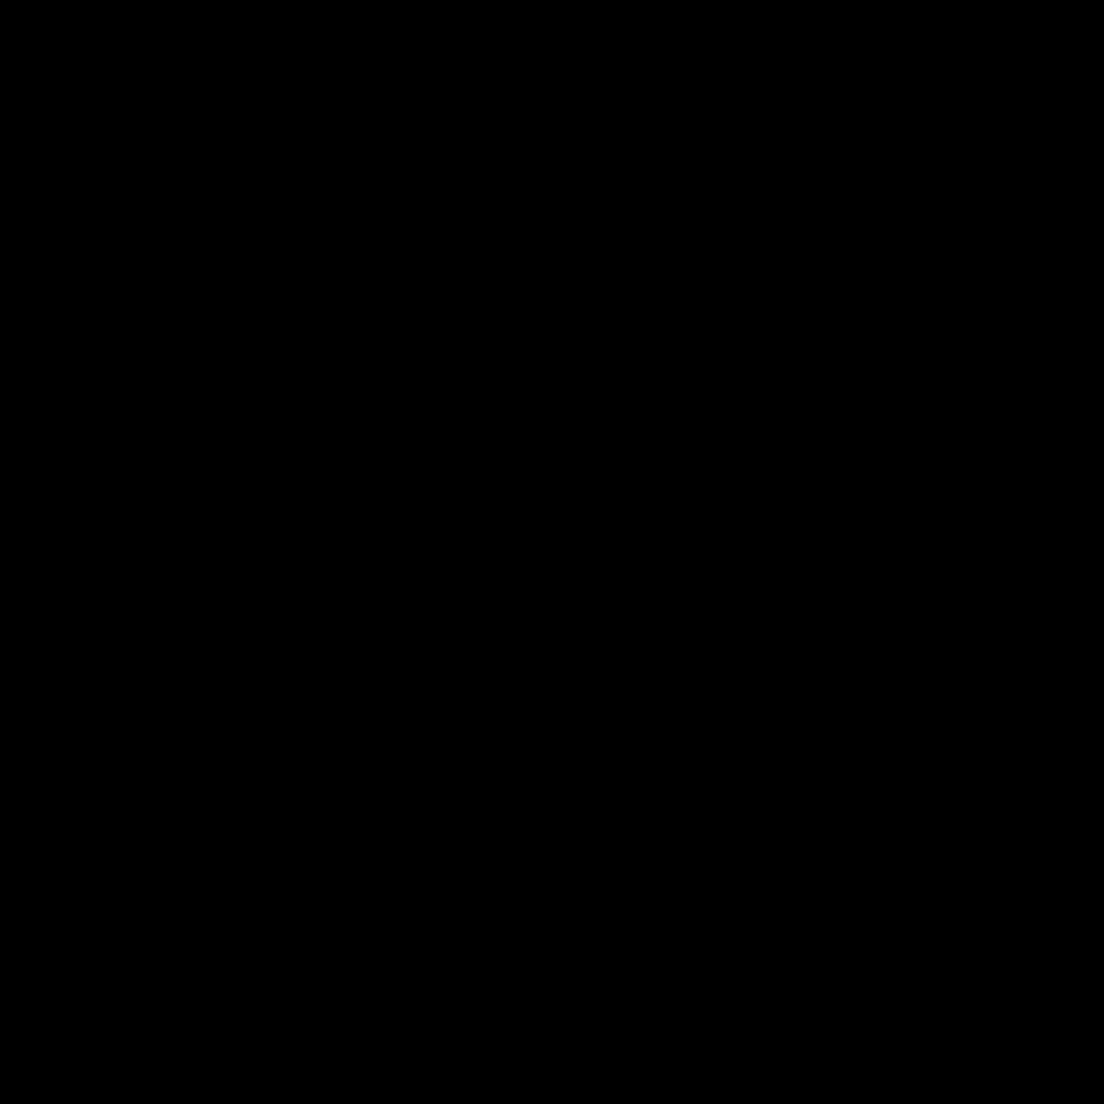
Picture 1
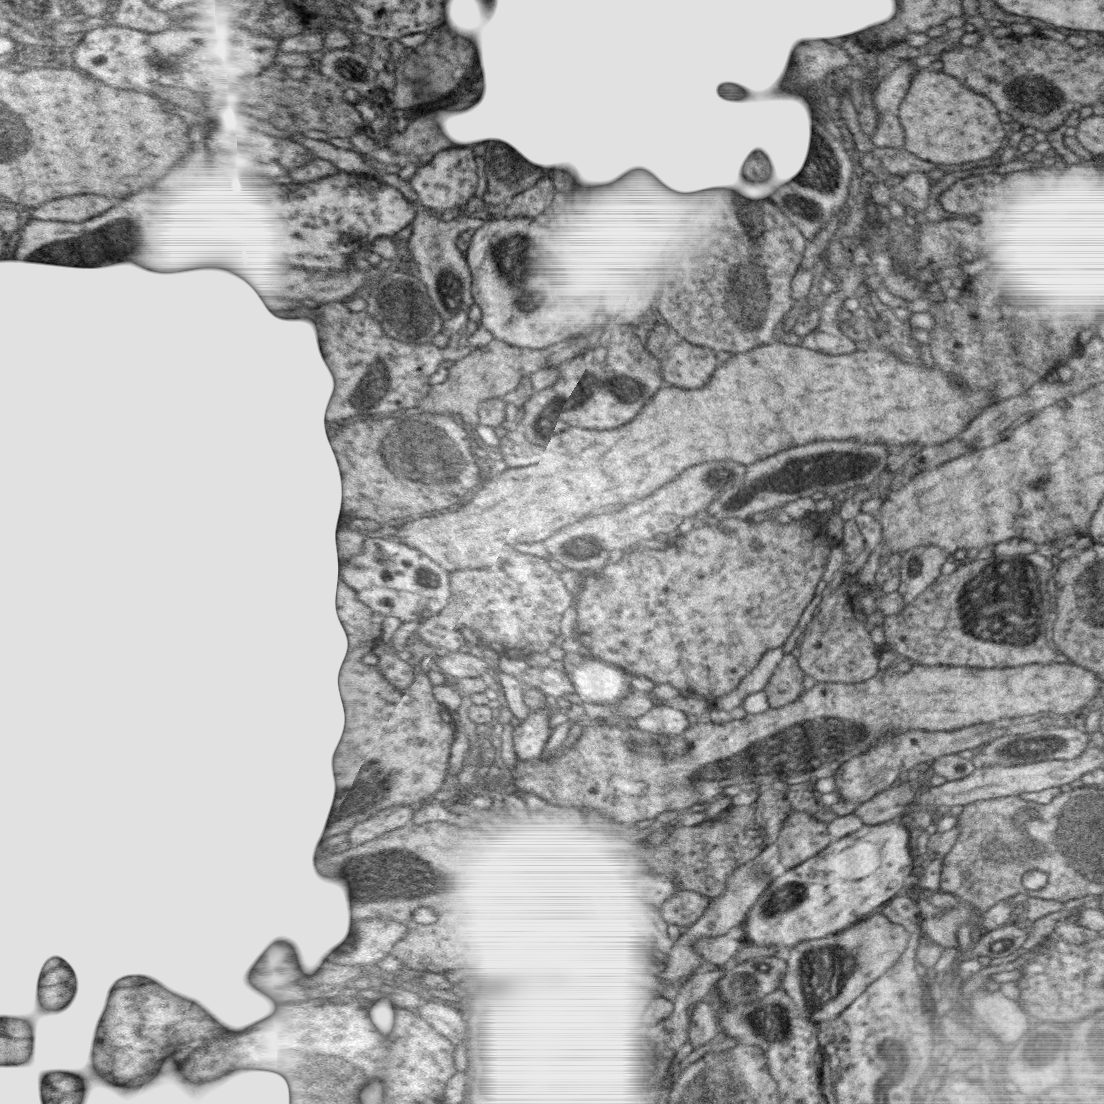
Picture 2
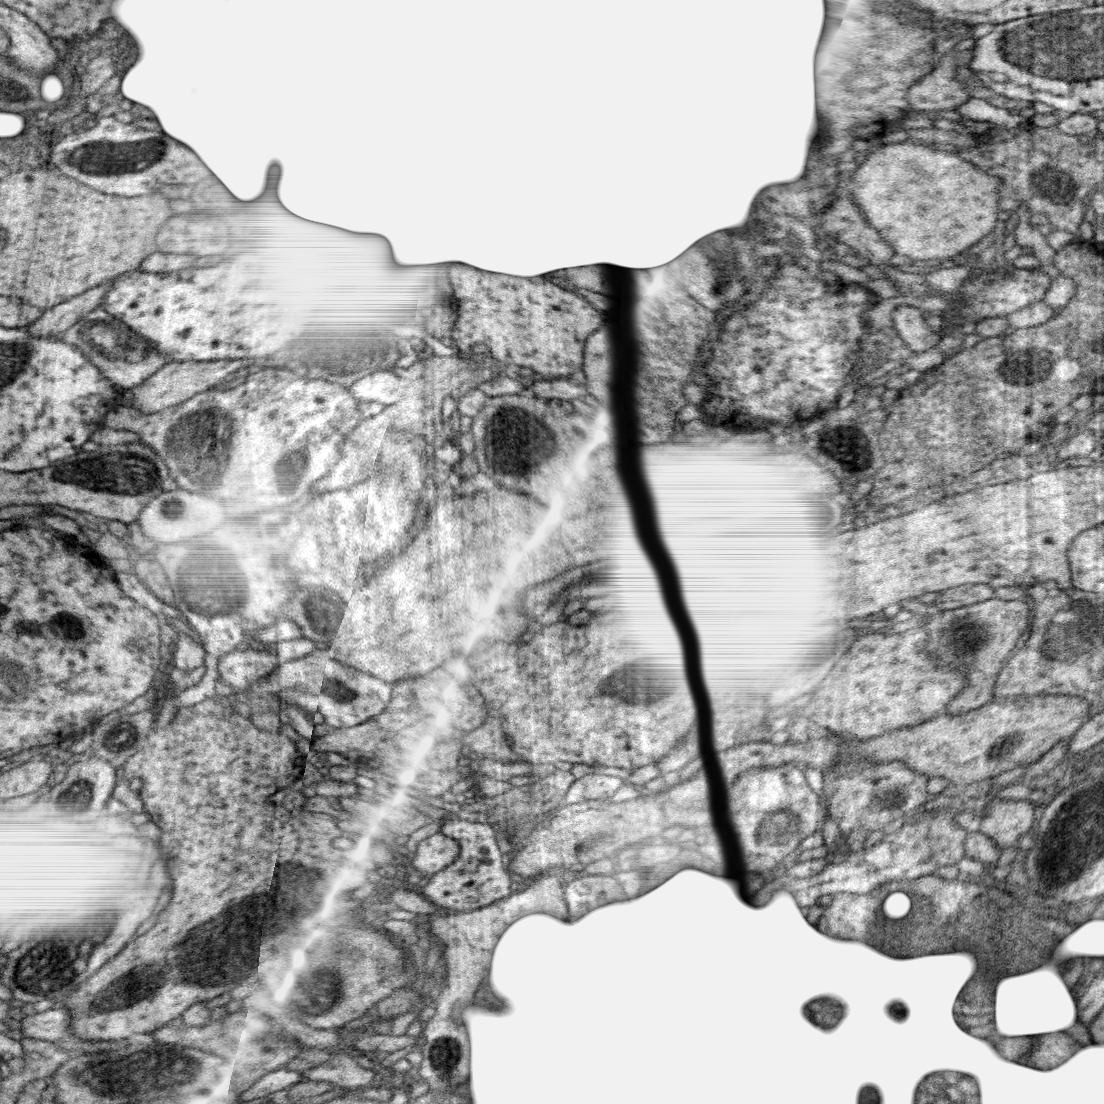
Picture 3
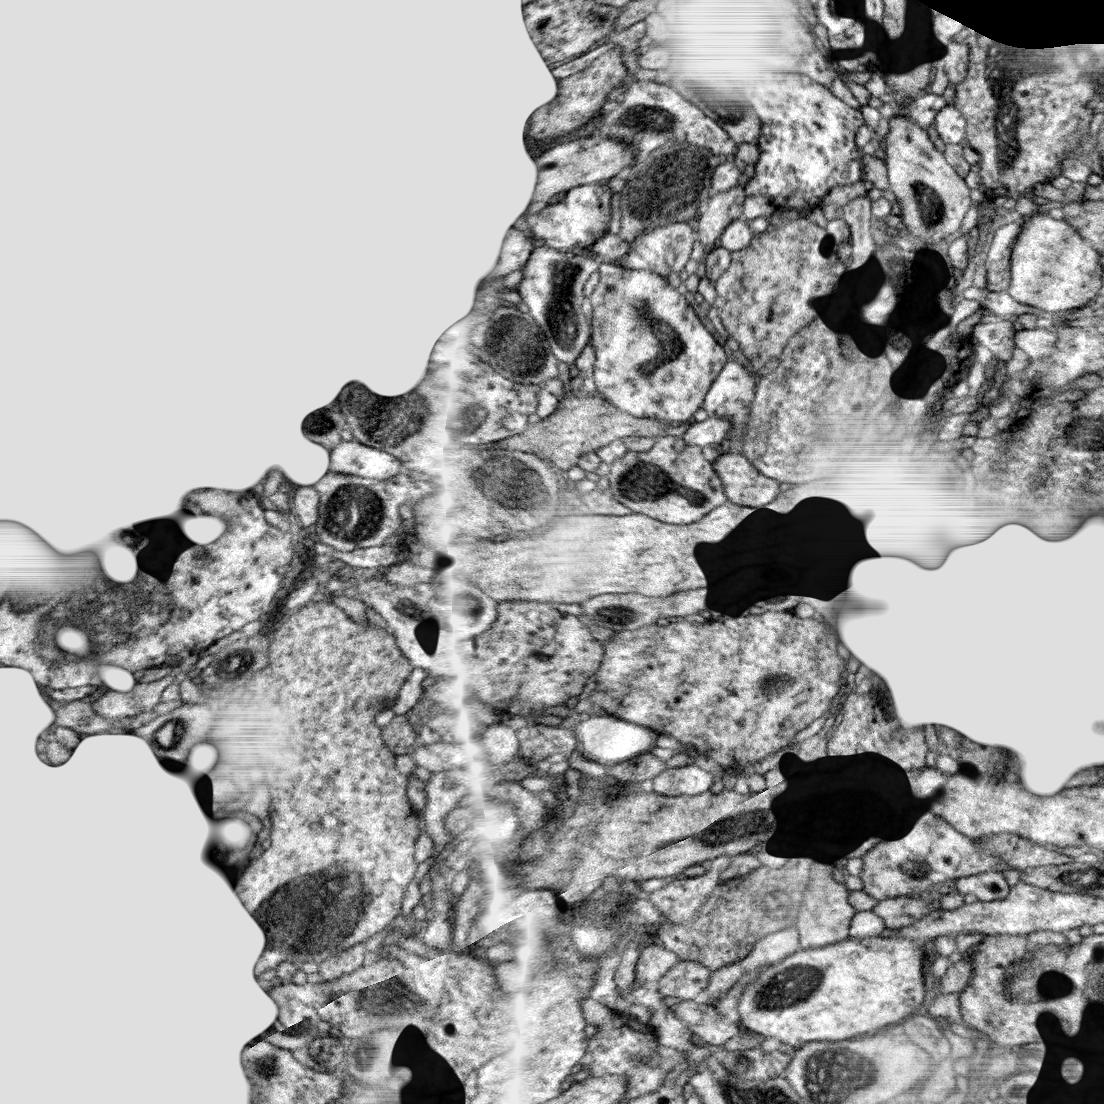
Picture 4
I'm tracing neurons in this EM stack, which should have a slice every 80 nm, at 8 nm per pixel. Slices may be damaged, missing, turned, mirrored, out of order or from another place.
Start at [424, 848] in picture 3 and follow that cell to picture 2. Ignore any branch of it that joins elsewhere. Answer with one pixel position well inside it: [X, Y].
[529, 739]

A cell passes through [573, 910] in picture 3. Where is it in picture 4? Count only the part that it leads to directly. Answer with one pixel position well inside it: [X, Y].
[682, 899]

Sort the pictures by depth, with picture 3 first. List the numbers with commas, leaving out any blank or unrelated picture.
3, 4, 2

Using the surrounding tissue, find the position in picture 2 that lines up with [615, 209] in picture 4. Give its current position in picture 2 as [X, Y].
[478, 171]

